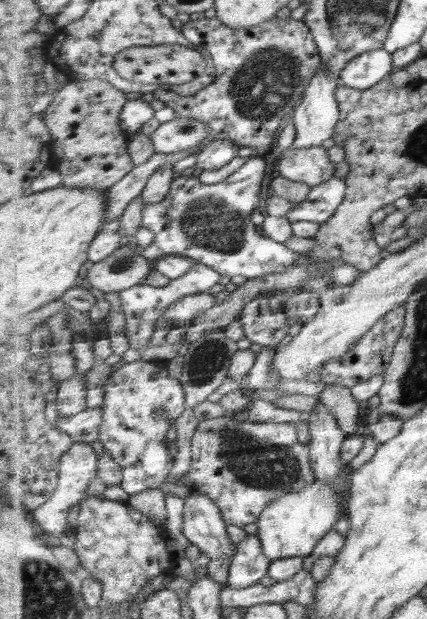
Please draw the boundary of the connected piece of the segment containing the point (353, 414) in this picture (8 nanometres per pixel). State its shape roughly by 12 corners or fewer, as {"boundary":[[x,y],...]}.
{"boundary":[[327,385],[319,395],[342,431],[358,435],[359,400],[353,388]]}

